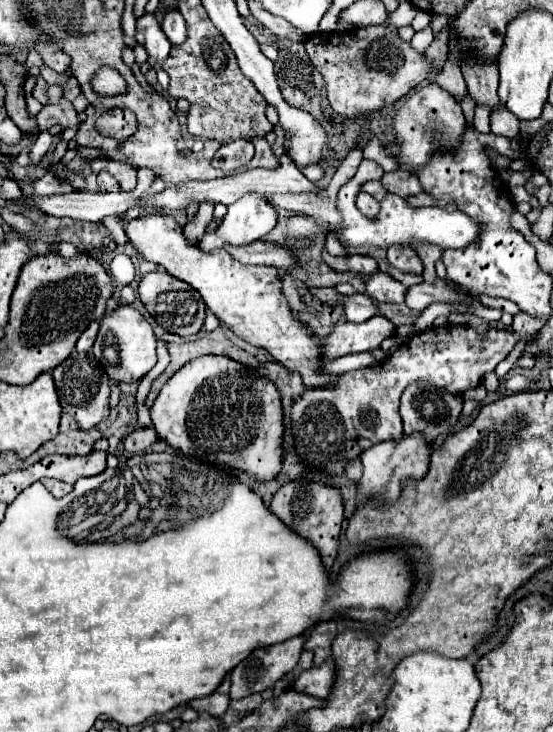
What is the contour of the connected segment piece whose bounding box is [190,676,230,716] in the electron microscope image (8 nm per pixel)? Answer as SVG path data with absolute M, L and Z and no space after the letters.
M226 676L224 682L218 686L218 690L206 698L198 698L198 700L192 700L190 702L190 708L196 710L196 712L208 712L212 716L222 716L226 710L228 710L228 704L230 704L230 678Z

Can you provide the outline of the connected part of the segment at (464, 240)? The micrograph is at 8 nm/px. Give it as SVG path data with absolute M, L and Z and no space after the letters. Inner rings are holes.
M352 178L346 186L342 186L342 190L338 194L338 210L342 212L344 222L342 222L342 230L336 232L336 236L348 248L364 246L364 244L388 248L396 242L410 244L414 240L414 242L430 242L430 244L440 246L442 250L448 250L448 248L464 248L464 246L472 244L480 234L478 222L474 222L464 212L460 212L460 210L446 212L446 210L436 208L436 206L430 206L430 208L400 206L400 212L384 212L384 220L370 220L356 208L354 190L356 190L356 178Z

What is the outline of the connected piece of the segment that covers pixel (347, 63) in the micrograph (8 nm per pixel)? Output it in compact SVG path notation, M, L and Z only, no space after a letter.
M384 24L352 32L312 34L306 40L306 52L314 68L324 76L330 106L346 118L394 104L432 72L428 58L416 52L410 42L400 40L398 30L390 30Z

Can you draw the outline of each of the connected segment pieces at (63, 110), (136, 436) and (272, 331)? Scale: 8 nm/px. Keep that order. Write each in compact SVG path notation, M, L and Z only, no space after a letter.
M60 98L60 102L56 104L46 104L35 118L40 132L52 128L54 124L60 124L62 128L72 128L80 124L72 102L68 102L66 98Z
M146 426L146 428L136 428L132 434L128 434L128 438L124 438L122 446L130 454L144 454L144 450L148 446L152 446L156 440L158 440L156 430L152 426Z
M142 216L124 222L124 232L134 250L148 262L162 266L168 274L188 282L200 292L206 306L226 324L236 336L256 348L264 348L286 370L302 376L304 388L334 386L338 380L334 374L322 372L322 340L314 338L314 332L300 322L290 310L282 294L282 276L274 266L248 266L234 260L226 250L204 252L196 244L188 244L180 224L172 216Z

